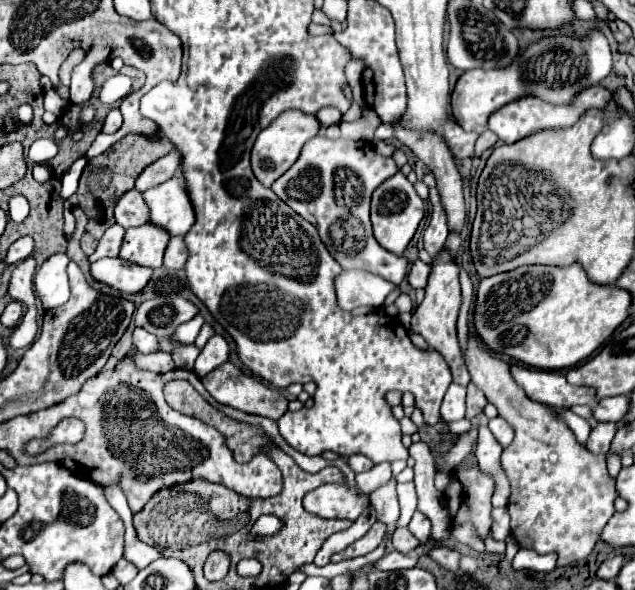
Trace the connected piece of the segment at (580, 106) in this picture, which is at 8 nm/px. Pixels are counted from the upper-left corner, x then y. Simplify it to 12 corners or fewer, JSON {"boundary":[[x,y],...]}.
{"boundary":[[588,86],[570,104],[518,98],[488,118],[512,144],[544,128],[568,128],[610,90]]}

